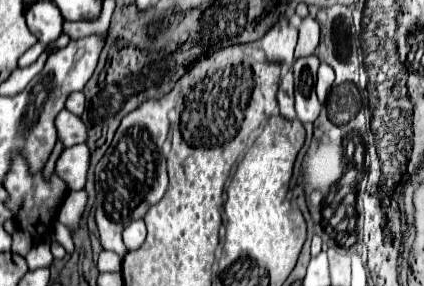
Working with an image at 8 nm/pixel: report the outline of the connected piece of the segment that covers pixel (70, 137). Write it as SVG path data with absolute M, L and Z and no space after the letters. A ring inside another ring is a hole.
M67 109L59 111L55 123L57 123L59 141L63 143L63 147L71 147L71 145L87 141L87 129L85 129L83 121L77 115L73 115L71 111L67 111Z

